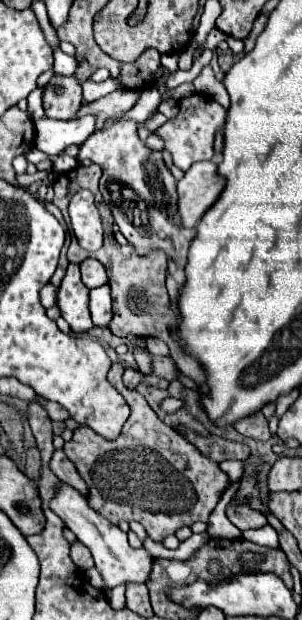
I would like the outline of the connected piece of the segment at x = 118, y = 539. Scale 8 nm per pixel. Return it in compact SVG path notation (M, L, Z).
M60 484L60 492L52 500L50 508L64 520L64 524L76 534L76 538L92 552L96 568L106 582L104 588L106 592L122 582L136 582L136 584L148 582L152 572L152 556L144 548L132 548L128 544L126 534L116 524L104 520L102 516L96 516L96 512L88 506L86 498L78 490L74 490L68 484Z

